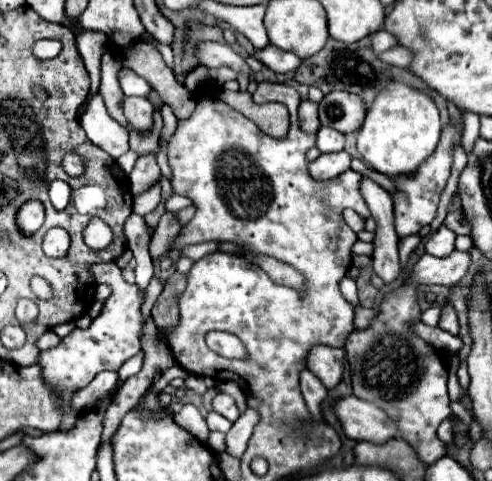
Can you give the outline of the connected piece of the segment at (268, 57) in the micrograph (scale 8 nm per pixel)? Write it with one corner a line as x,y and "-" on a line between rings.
268,45
264,49
258,49
256,57
266,65
270,67
272,71
276,73
288,73
288,71
296,71
300,65
302,65
302,59
296,57
294,53
288,53
288,51
282,51
274,45

